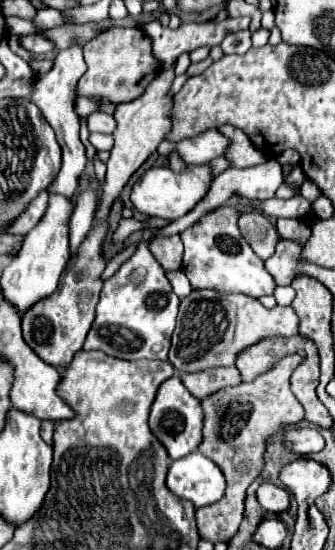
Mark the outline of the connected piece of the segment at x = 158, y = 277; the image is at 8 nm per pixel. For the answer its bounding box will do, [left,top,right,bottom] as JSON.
[84,240,180,360]

